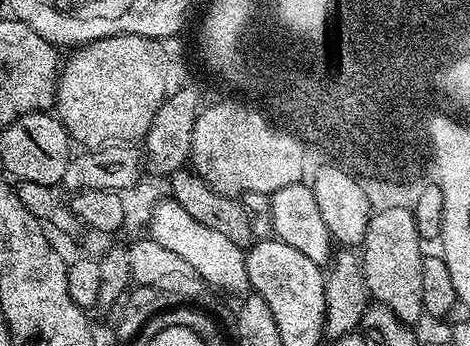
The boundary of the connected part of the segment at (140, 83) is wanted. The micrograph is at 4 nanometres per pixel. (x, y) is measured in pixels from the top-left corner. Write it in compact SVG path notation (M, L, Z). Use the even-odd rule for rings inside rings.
M116 35L82 43L70 55L73 56L66 63L64 60L59 71L55 104L55 114L67 129L70 140L77 142L78 139L89 149L106 145L133 145L144 140L161 102L171 91L168 65L167 61L163 61L162 51L142 35Z

